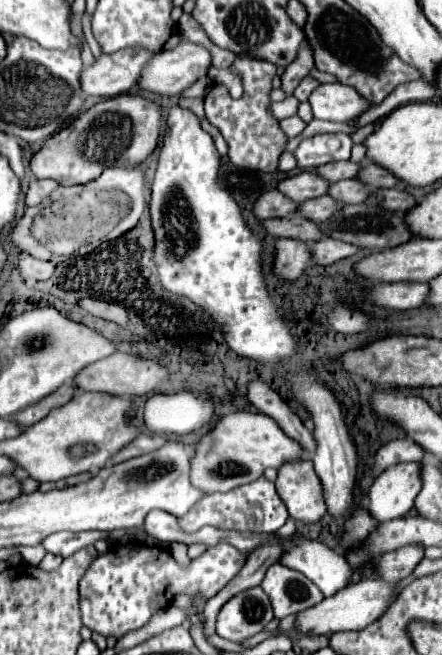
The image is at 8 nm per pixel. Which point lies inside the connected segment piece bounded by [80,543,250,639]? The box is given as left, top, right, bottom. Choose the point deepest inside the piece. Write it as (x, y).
(124, 587)

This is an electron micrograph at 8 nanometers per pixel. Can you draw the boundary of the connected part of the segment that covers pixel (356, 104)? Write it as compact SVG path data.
M340 83L318 85L308 97L314 119L346 123L348 119L362 115L370 105L356 93L356 89Z

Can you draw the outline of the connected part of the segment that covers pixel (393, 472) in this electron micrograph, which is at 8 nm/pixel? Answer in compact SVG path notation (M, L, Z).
M400 463L382 471L368 491L368 511L378 521L392 521L404 517L420 493L420 465Z

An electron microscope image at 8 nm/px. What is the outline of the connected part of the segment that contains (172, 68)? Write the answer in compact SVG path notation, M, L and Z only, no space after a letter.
M182 41L178 47L168 49L158 53L146 67L144 73L140 75L140 89L146 89L150 93L160 93L160 95L180 95L184 89L192 87L198 79L206 77L212 67L212 53L198 43Z

